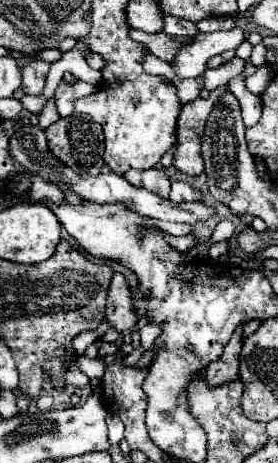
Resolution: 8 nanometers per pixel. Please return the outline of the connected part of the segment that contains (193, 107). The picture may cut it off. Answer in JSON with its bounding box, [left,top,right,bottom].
[173,86,227,176]

